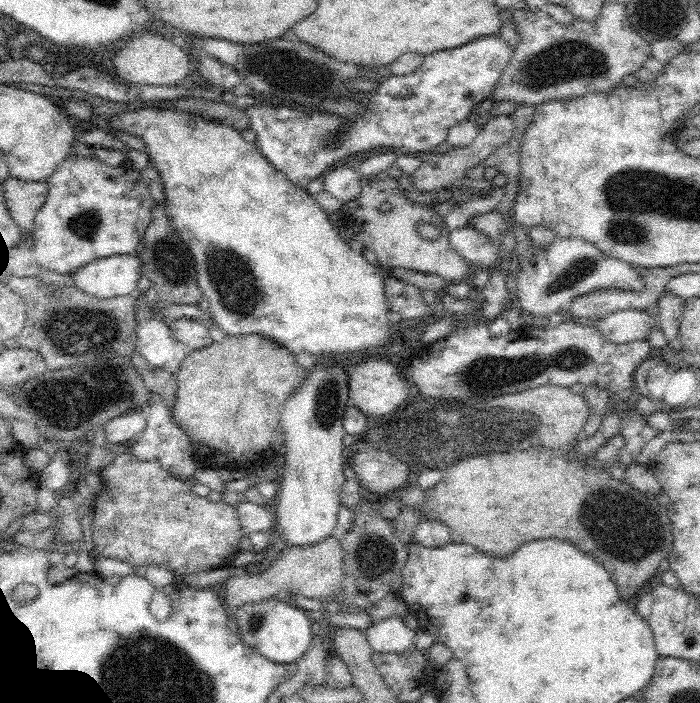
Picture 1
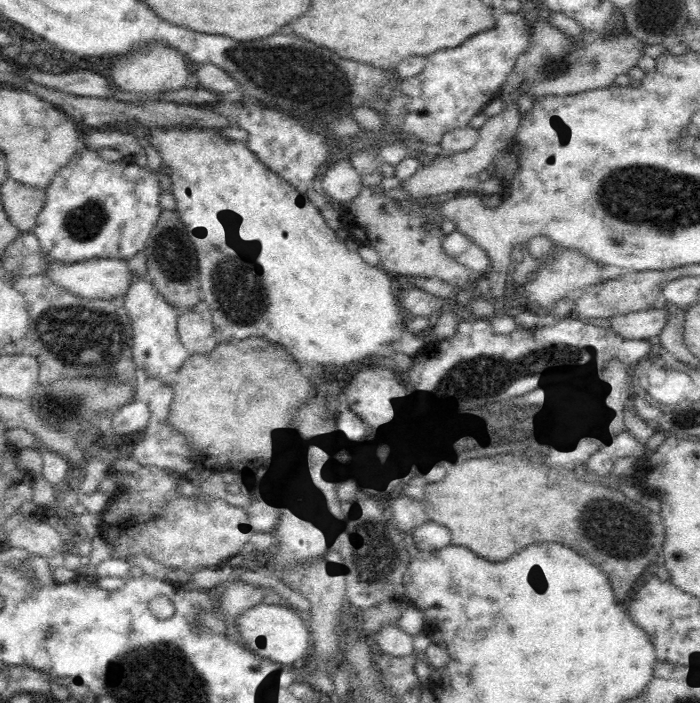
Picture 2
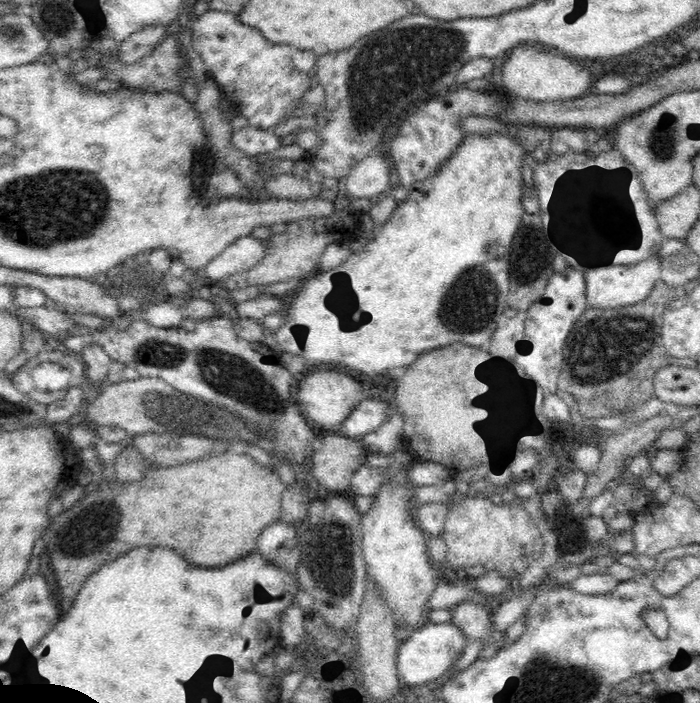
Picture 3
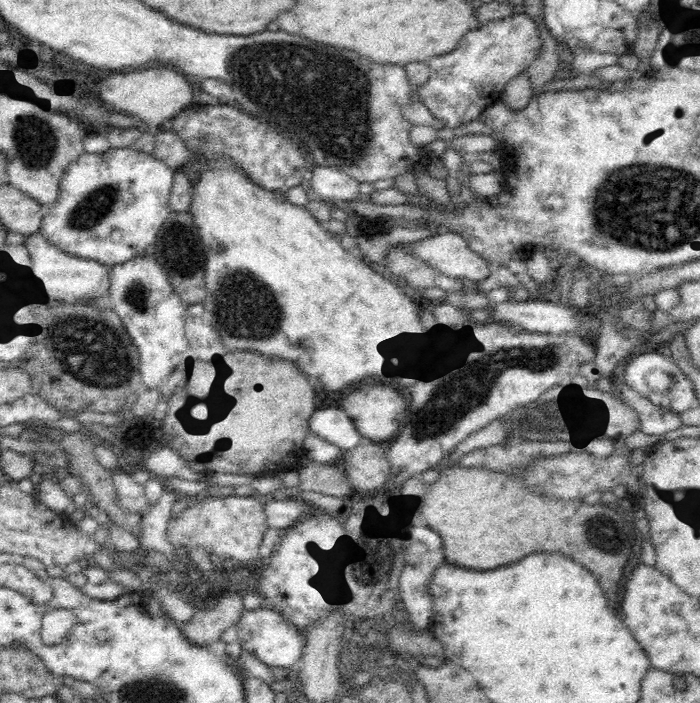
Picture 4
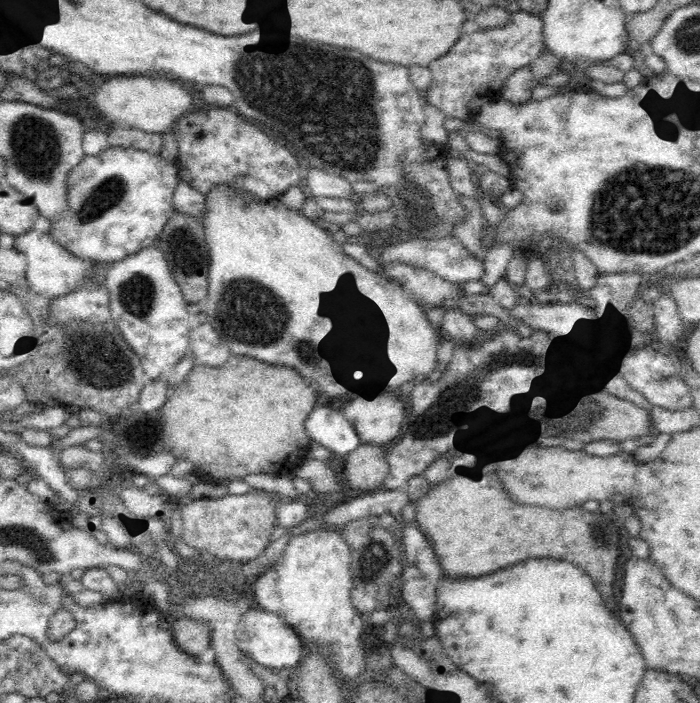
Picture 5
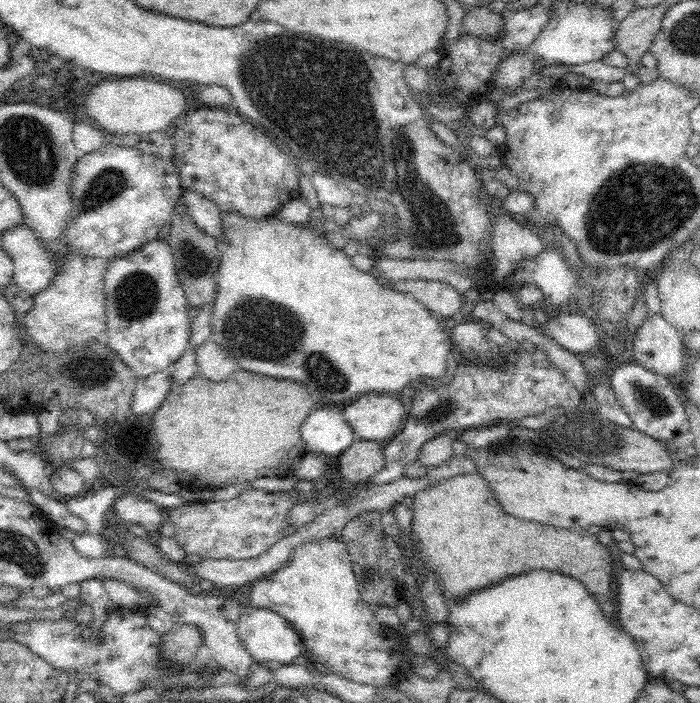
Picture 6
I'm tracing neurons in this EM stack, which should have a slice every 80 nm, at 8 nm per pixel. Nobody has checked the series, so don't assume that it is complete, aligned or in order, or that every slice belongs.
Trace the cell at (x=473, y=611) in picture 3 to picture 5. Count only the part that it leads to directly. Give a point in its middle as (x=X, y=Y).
(x=193, y=637)

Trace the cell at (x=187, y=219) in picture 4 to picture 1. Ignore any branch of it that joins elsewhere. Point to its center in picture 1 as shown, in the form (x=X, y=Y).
(x=166, y=259)

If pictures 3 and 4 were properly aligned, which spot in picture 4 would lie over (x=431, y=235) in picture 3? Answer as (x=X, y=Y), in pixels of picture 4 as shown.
(x=281, y=234)

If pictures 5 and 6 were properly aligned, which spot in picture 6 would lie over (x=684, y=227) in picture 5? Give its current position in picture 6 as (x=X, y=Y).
(x=674, y=222)

